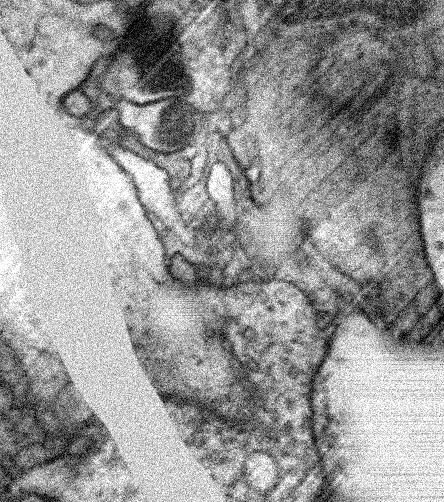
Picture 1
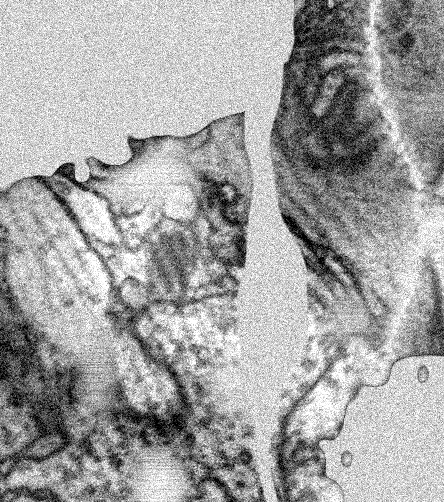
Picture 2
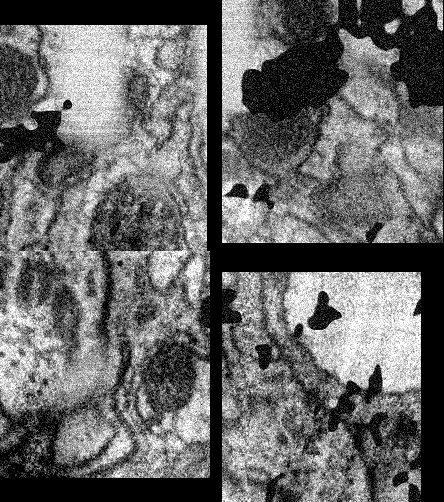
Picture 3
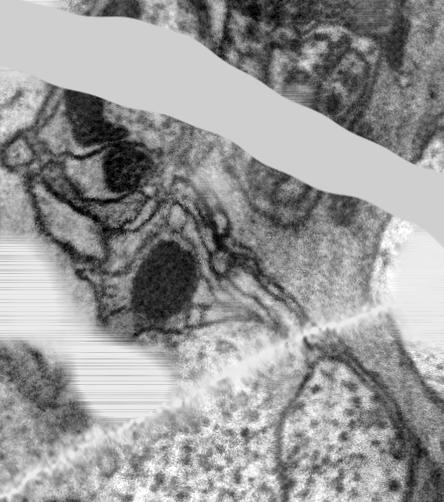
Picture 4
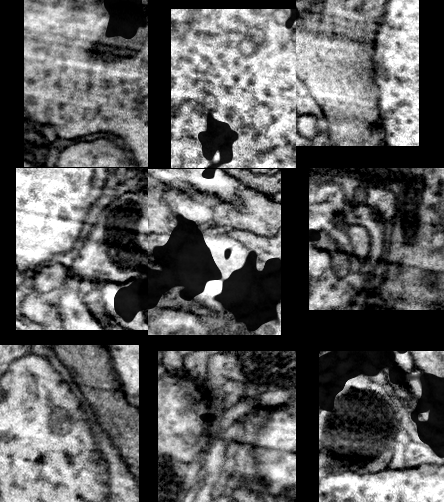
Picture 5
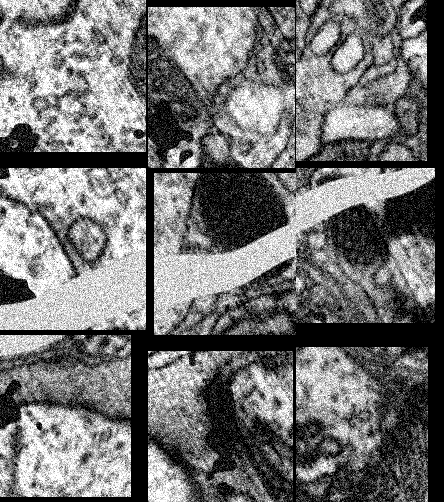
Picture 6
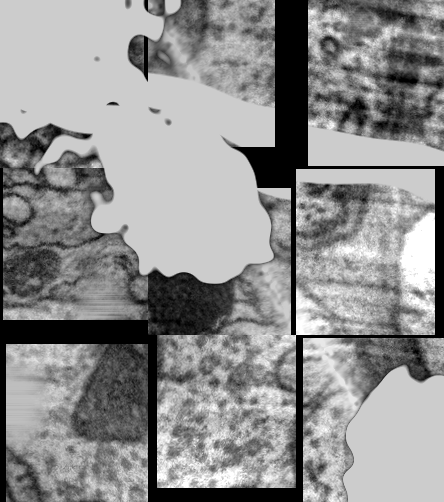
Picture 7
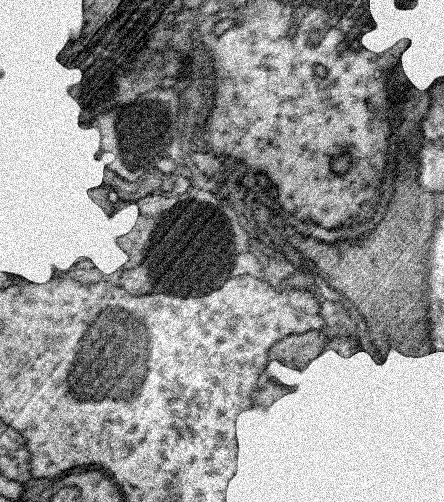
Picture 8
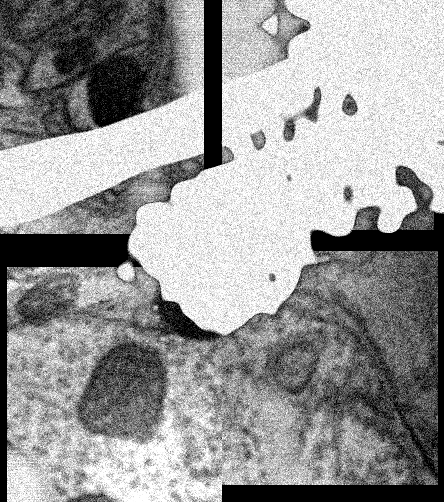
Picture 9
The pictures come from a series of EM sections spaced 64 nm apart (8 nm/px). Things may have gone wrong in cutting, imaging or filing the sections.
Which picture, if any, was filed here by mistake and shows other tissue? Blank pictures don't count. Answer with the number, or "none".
3

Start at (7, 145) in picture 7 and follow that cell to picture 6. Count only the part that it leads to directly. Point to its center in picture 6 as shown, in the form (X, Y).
(407, 109)

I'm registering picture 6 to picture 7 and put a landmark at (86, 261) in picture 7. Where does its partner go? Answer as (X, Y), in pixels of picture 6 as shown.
(273, 112)

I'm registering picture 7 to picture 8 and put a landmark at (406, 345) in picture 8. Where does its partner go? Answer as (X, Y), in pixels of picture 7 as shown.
(403, 357)

